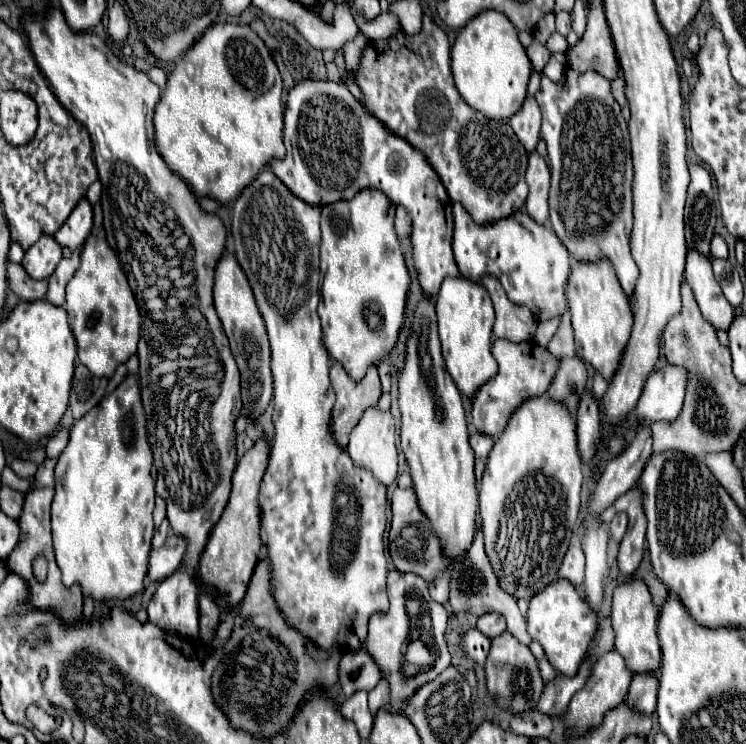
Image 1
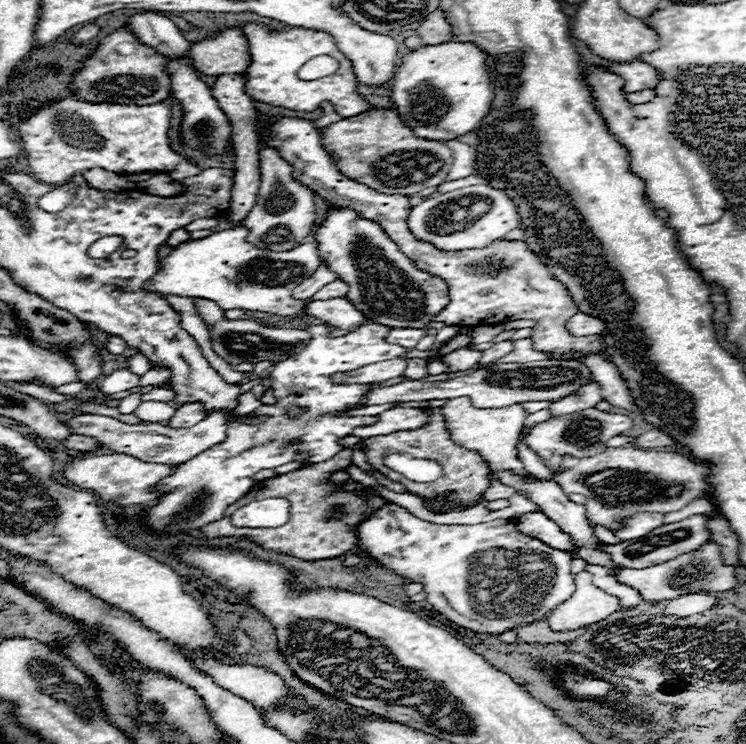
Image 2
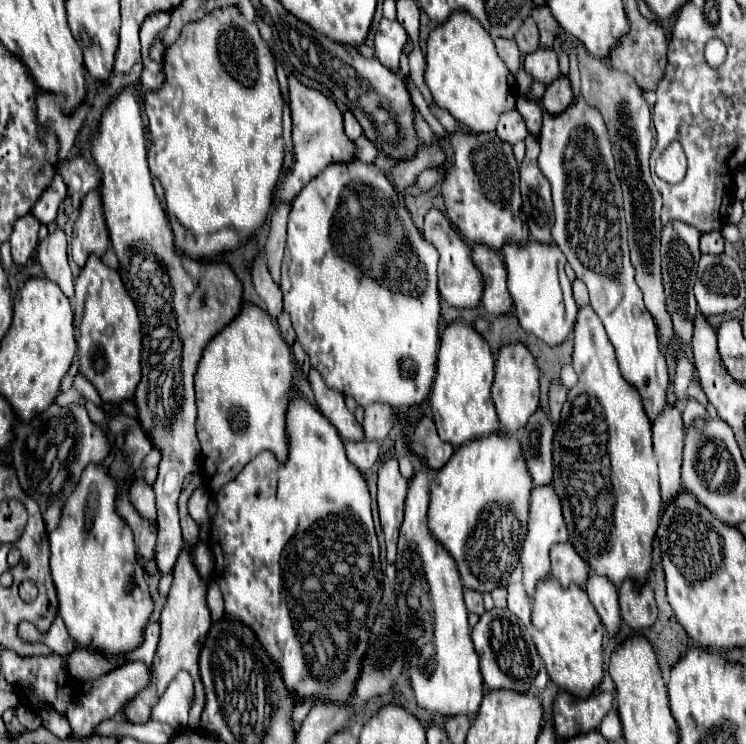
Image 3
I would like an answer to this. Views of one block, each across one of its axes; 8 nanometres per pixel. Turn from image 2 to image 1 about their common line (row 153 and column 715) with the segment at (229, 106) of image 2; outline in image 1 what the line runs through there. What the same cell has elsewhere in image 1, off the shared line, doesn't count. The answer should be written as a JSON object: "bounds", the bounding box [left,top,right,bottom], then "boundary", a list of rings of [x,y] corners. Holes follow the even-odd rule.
{"bounds":[710,236,728,258],"boundary":[[[714,236],[714,238],[712,238],[710,256],[712,256],[712,258],[728,258],[728,246],[726,246],[726,242],[724,242],[722,236]]]}

